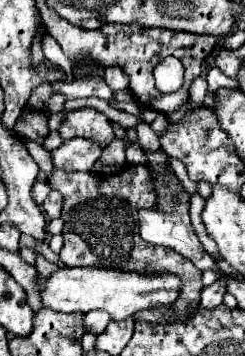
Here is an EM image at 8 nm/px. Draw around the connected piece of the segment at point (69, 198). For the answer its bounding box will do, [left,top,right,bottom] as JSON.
[48,164,202,322]

